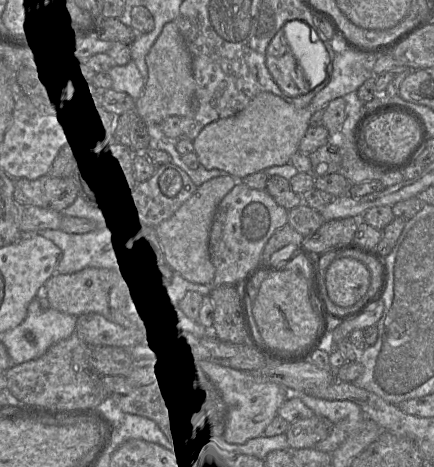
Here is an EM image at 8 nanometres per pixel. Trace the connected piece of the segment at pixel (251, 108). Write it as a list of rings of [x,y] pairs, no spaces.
[[[260,92],[235,115],[206,125],[193,140],[194,152],[204,168],[223,170],[234,178],[242,180],[248,175],[269,167],[289,163],[291,157],[299,151],[300,142],[310,126],[312,114],[313,112],[308,107],[296,108],[271,92]]]

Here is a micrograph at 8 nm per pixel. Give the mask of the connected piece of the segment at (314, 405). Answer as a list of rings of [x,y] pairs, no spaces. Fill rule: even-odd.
[[[308,393],[297,395],[315,415],[328,419],[332,424],[347,418],[349,415],[363,415],[359,405],[349,400],[326,400]]]

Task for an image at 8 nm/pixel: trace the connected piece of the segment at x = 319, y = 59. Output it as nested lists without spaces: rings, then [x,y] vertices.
[[[302,20],[288,21],[266,49],[266,66],[276,84],[288,96],[308,93],[323,83],[330,72],[329,53],[315,29]]]

